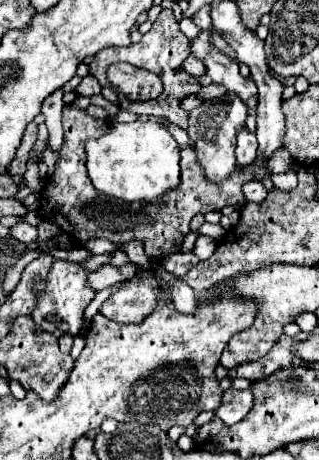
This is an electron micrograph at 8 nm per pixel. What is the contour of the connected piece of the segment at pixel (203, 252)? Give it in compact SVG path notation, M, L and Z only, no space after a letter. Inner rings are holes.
M198 234L196 238L196 244L194 244L194 254L200 258L200 260L208 260L208 256L212 256L212 252L216 250L216 240L210 238L210 236L204 236L204 234Z

